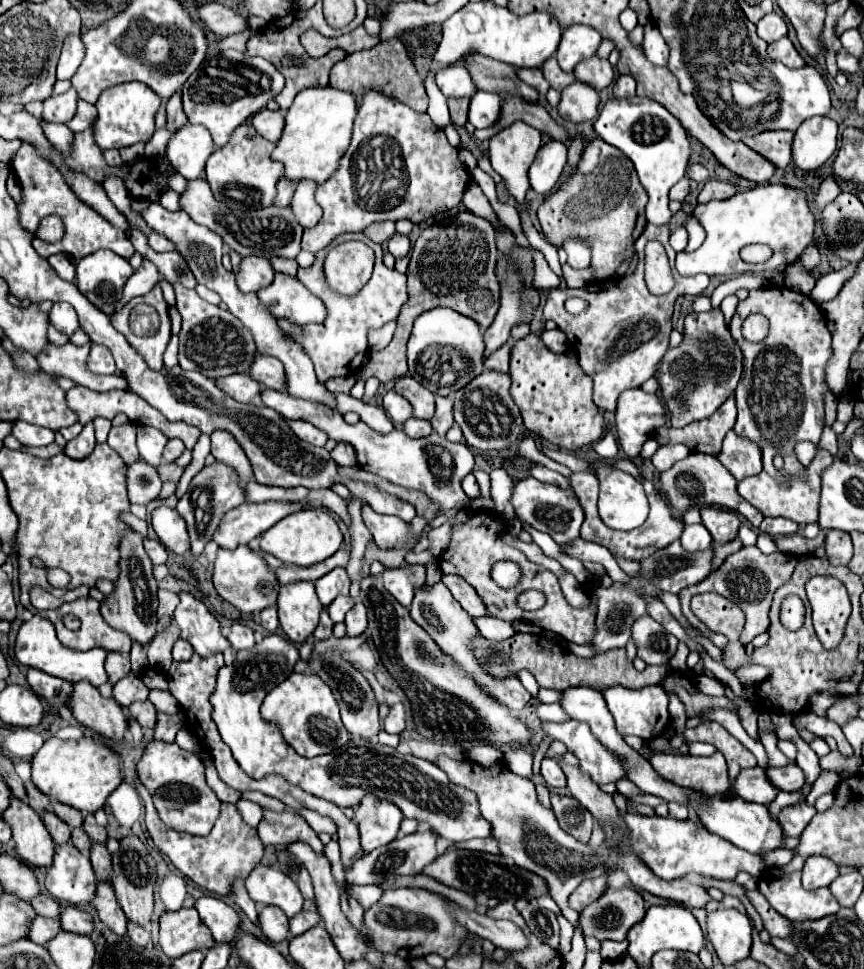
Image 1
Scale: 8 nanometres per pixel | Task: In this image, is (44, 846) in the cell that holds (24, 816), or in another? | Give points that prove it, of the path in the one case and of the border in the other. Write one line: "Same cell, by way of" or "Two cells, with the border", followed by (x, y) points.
Same cell, by way of (31, 832)

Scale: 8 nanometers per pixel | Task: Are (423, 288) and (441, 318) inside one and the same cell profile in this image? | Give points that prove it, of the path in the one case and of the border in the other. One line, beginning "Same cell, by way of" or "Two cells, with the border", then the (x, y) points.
Two cells, with the border (409, 374), (407, 342), (413, 329), (414, 321), (424, 311), (429, 311), (436, 307), (449, 307), (466, 317), (471, 317), (484, 331)

